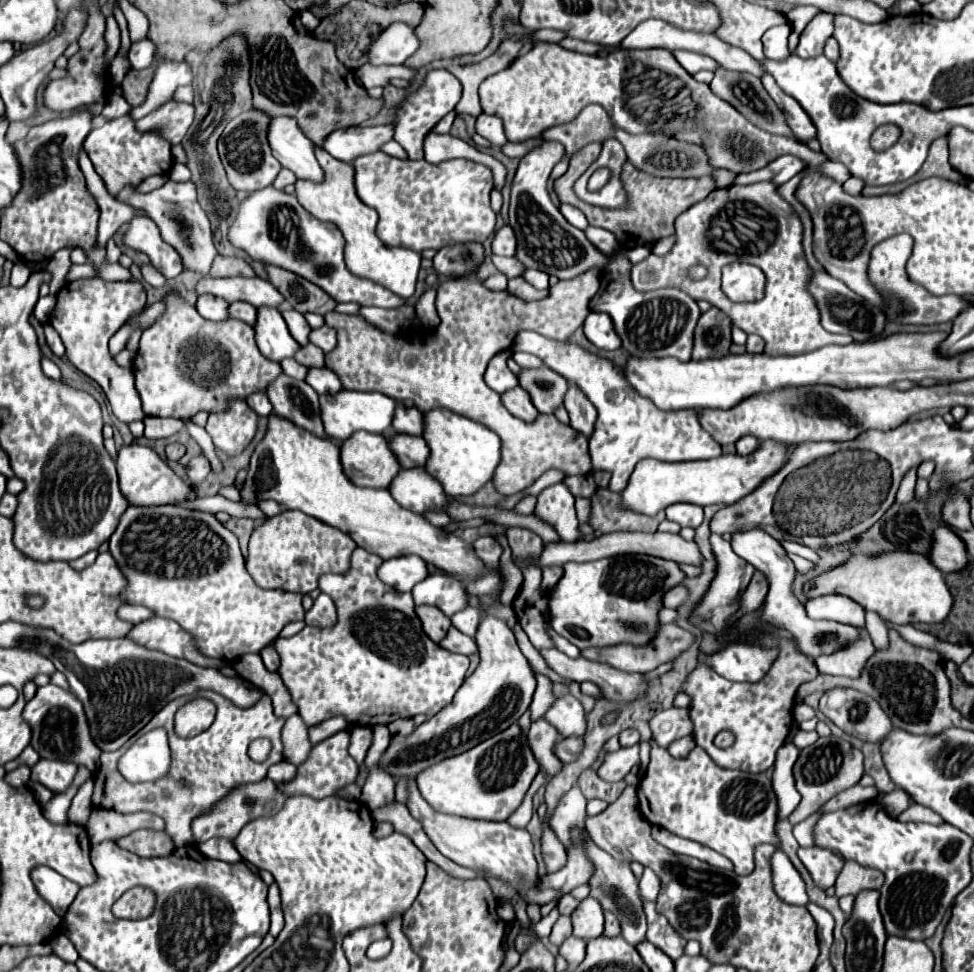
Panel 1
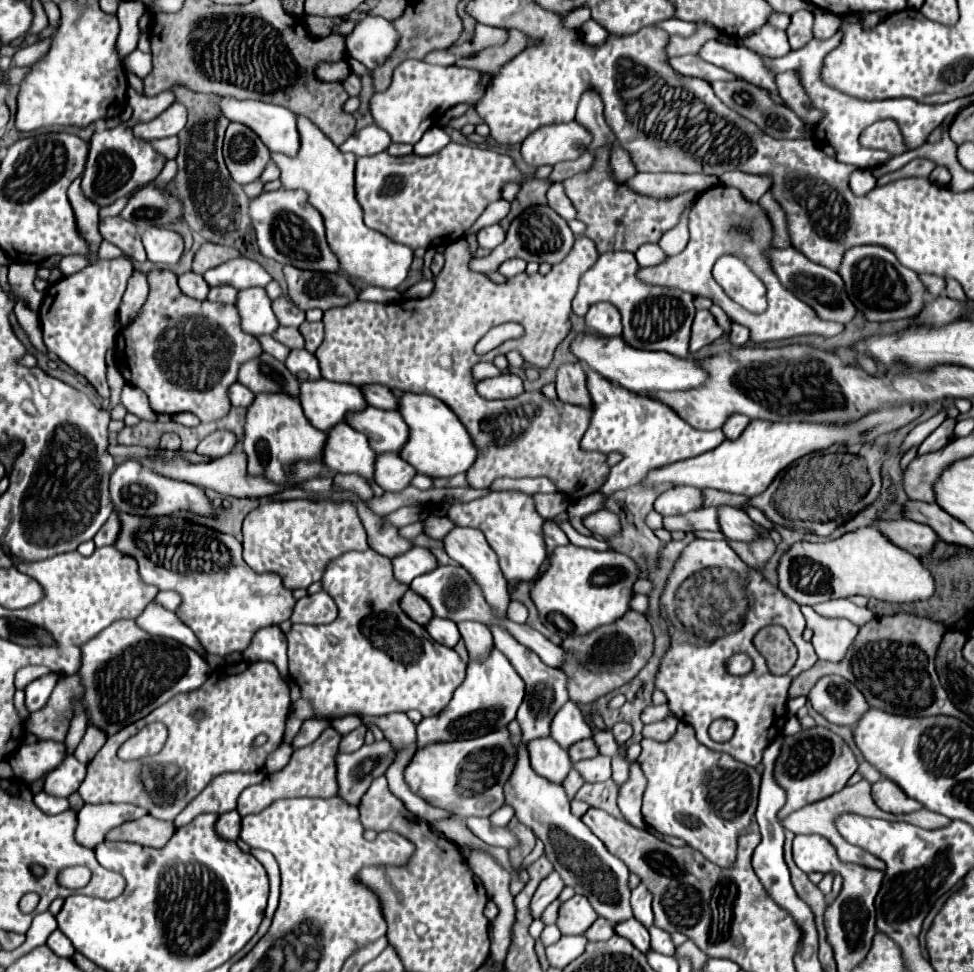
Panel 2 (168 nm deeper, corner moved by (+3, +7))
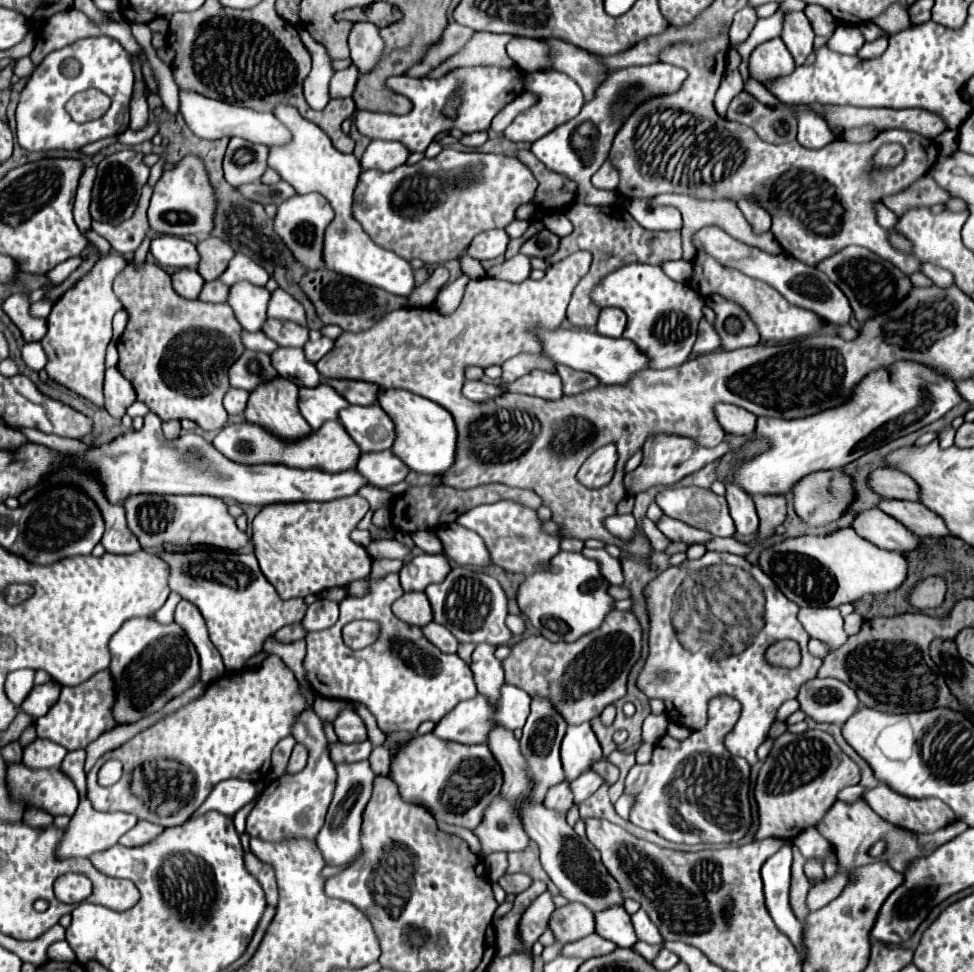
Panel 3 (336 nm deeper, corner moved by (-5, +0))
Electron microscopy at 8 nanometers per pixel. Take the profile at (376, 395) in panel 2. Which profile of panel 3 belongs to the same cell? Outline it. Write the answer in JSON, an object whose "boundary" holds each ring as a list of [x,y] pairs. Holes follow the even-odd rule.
{"boundary":[[[326,381],[328,385],[332,385],[334,389],[342,391],[342,395],[346,395],[346,399],[352,405],[374,405],[378,403],[378,395],[380,395],[380,387],[374,383],[366,383],[366,381]]]}

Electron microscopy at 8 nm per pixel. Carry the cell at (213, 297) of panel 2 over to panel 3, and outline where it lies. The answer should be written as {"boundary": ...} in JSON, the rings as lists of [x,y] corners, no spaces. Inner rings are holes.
{"boundary":[[[216,279],[216,281],[204,283],[200,299],[208,301],[208,303],[226,303],[228,301],[228,293],[230,293],[230,289],[220,279]]]}

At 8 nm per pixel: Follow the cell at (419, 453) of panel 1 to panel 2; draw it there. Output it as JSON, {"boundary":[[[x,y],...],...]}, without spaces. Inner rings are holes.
{"boundary":[[[370,406],[366,412],[358,412],[358,416],[346,416],[346,422],[362,432],[370,440],[370,448],[378,454],[400,452],[408,440],[408,426],[400,412],[386,412]]]}

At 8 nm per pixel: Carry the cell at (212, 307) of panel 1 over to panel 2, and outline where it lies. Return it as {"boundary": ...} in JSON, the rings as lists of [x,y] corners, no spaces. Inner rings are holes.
{"boundary":[[[184,272],[184,274],[180,274],[178,276],[178,286],[180,286],[180,290],[186,296],[190,296],[194,300],[206,300],[206,296],[208,296],[208,284],[206,284],[206,280],[200,274],[196,274],[196,272]]]}

